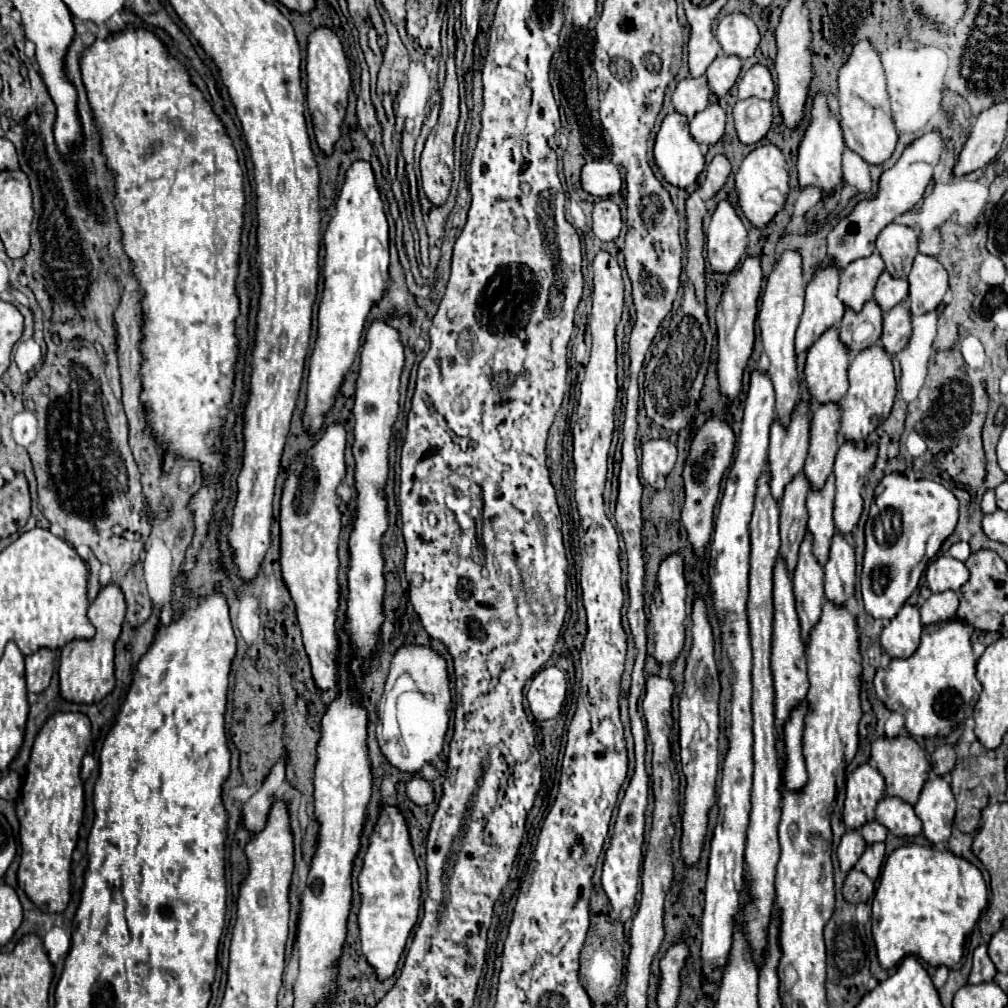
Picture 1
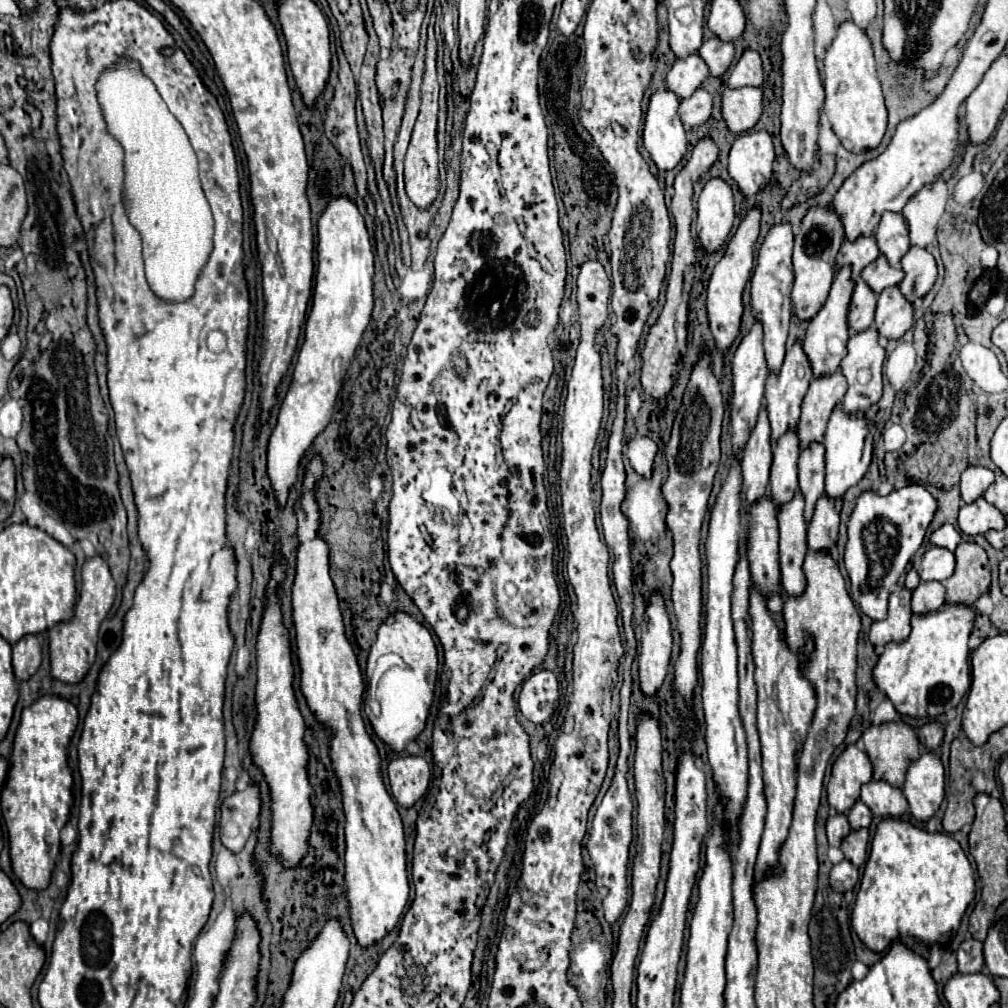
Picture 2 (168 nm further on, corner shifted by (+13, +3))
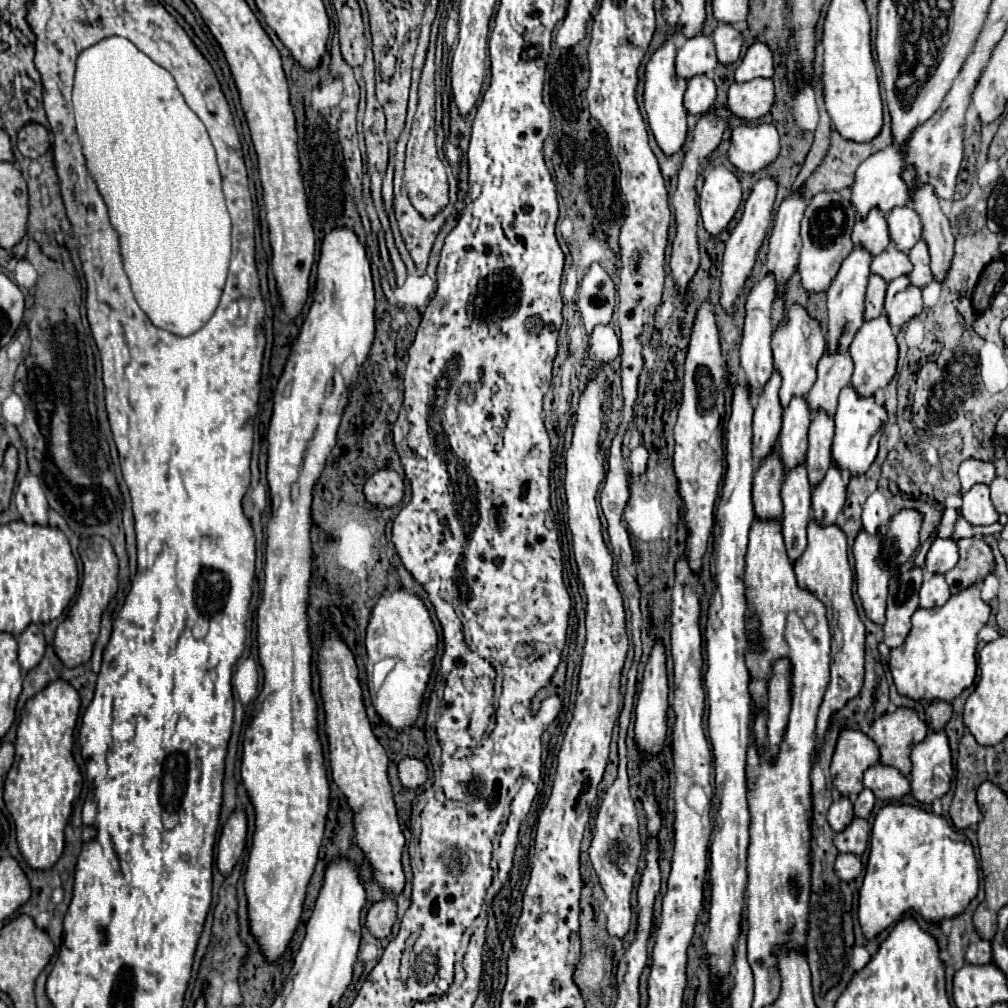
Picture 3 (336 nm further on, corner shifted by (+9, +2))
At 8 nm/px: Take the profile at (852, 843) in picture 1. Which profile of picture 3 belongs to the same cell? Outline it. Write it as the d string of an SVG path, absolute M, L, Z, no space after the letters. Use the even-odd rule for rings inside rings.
M841 796L837 802L833 802L827 812L827 820L835 832L841 832L853 818L855 818L853 804L845 796Z

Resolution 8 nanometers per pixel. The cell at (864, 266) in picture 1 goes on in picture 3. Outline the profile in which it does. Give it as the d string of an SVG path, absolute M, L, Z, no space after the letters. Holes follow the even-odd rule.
M873 208L867 214L867 218L857 220L851 238L855 246L867 248L873 256L881 254L889 244L889 228L885 220L885 212L879 208Z

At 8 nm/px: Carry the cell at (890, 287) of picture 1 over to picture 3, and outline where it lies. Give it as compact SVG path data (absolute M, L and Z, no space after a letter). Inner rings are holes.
M889 242L889 246L873 258L871 262L871 272L883 276L887 282L895 280L897 276L909 274L911 272L911 260L905 252L901 252L899 248L895 248L895 242Z

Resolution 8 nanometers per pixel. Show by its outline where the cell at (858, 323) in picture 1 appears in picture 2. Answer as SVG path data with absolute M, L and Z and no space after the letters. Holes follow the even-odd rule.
M859 277L851 295L851 303L849 303L849 315L847 315L849 329L857 333L869 329L869 325L873 323L873 315L875 315L875 301L877 301L875 293Z

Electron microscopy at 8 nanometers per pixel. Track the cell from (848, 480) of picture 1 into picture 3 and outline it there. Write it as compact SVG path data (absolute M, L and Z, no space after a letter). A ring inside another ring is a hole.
M853 386L843 388L839 394L839 406L835 412L835 438L833 438L833 460L835 464L851 476L867 472L877 456L877 436L881 426L887 422L887 410L883 404L877 404L873 396L863 398L855 392Z

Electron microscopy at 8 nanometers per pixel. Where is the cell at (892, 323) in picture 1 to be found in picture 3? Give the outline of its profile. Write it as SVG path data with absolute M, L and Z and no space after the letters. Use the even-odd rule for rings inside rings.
M899 276L889 282L885 310L891 326L901 328L909 318L917 316L923 310L921 290L909 284L909 276Z

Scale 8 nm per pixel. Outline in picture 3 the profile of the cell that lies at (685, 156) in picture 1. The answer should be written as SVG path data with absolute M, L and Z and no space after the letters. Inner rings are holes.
M679 28L673 30L673 34L651 54L647 66L645 66L645 90L643 90L643 102L647 112L647 122L651 132L655 134L655 140L659 148L665 154L675 154L681 150L685 138L687 138L687 110L683 106L683 92L685 92L685 80L675 74L675 38L679 36Z

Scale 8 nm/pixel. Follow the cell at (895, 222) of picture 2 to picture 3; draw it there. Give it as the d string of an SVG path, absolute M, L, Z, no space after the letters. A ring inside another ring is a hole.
M911 206L893 208L887 214L887 222L889 222L891 240L897 244L899 250L909 252L919 242L921 232L923 232L923 226L919 222L917 212Z

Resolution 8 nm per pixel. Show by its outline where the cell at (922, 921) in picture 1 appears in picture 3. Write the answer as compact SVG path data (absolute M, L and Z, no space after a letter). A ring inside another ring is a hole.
M885 804L877 812L871 830L871 850L865 868L865 880L859 890L859 922L869 940L909 912L917 912L931 922L953 918L961 914L975 898L977 888L979 864L971 840L963 832L951 828L945 816L937 816L911 804Z

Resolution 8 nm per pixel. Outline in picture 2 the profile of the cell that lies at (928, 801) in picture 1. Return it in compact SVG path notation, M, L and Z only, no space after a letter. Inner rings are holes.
M923 753L909 765L903 795L917 823L929 821L945 797L945 771L939 755Z

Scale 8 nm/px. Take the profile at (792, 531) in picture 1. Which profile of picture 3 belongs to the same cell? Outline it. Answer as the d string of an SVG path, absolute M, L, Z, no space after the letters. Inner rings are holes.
M793 396L783 410L783 428L779 434L779 454L785 470L795 468L807 454L807 432L811 424L811 410L805 396Z

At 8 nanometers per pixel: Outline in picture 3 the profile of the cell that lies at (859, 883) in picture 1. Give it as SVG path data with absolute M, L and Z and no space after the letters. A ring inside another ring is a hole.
M839 854L837 860L835 860L835 874L843 880L843 882L849 882L853 878L857 878L863 870L863 864L861 864L861 858L855 856L855 854Z

